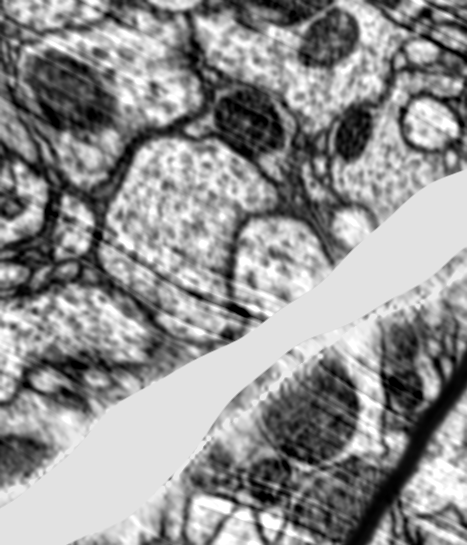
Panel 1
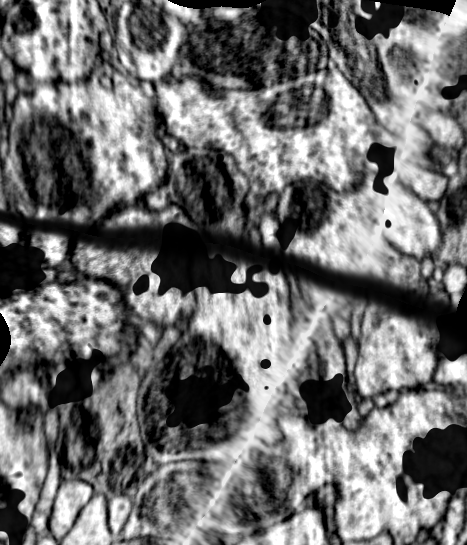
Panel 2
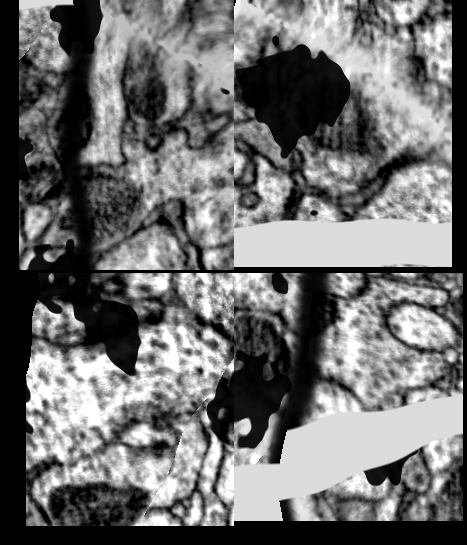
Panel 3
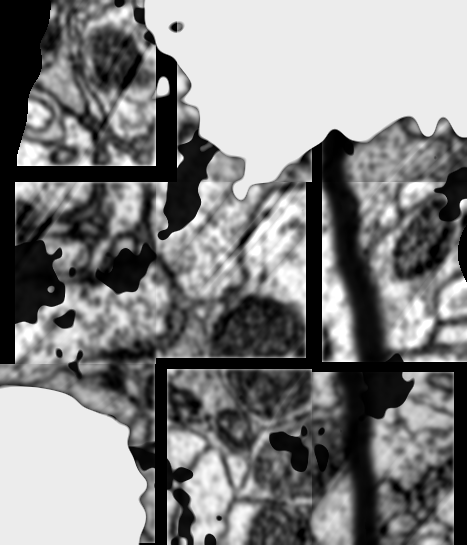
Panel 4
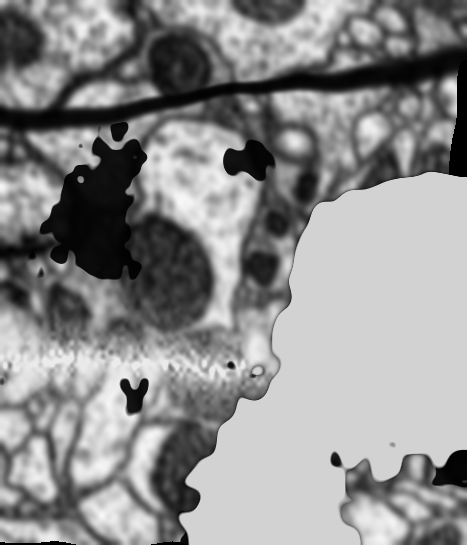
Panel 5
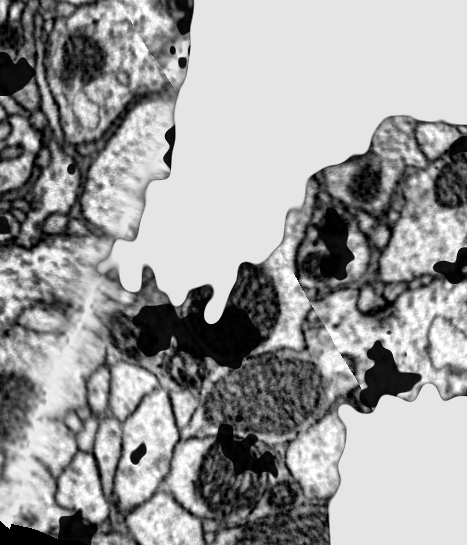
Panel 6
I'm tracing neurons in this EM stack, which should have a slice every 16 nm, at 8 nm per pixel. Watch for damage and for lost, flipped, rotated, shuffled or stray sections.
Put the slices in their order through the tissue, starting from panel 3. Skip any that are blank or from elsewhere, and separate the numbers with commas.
3, 2, 1, 4, 5, 6

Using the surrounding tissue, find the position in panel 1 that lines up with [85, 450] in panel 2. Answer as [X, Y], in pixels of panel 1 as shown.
[213, 470]

